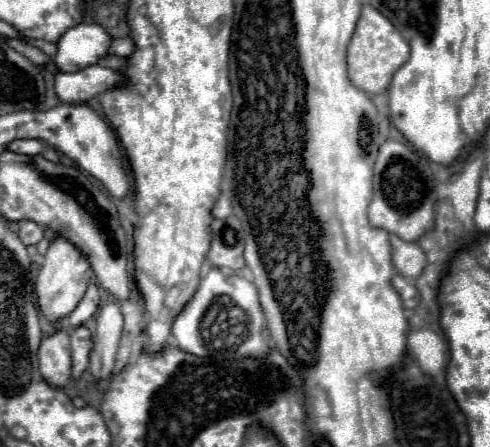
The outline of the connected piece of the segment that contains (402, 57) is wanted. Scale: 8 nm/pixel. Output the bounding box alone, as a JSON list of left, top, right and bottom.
[347,4,409,94]

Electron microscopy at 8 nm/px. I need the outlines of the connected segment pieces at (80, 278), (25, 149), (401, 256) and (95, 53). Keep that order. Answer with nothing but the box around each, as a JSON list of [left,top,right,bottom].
[[35,238,93,322],[7,140,43,156],[391,236,427,278],[53,24,111,72]]

